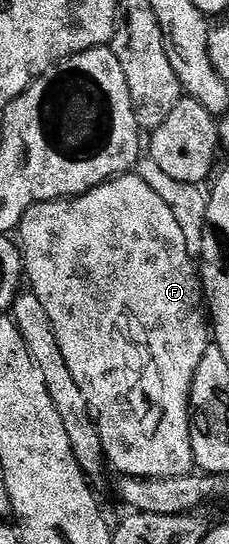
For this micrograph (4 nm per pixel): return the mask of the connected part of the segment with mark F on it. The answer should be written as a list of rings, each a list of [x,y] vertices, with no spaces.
[[[137,173],[119,174],[116,178],[92,188],[77,198],[59,198],[57,202],[37,202],[31,206],[22,218],[20,227],[20,249],[24,263],[24,278],[29,289],[44,304],[44,312],[48,312],[48,320],[52,320],[52,332],[56,332],[56,344],[60,344],[60,352],[64,352],[64,361],[68,363],[68,372],[72,372],[72,380],[80,384],[80,392],[84,392],[90,401],[90,409],[96,415],[100,440],[104,444],[104,452],[109,465],[114,466],[122,476],[131,478],[171,478],[184,476],[195,469],[192,456],[192,440],[190,439],[190,389],[196,376],[196,368],[200,368],[200,356],[212,345],[212,326],[208,321],[208,310],[204,305],[202,279],[196,269],[195,259],[188,256],[188,244],[184,244],[184,231],[176,216],[172,216],[172,208],[140,180]]]

